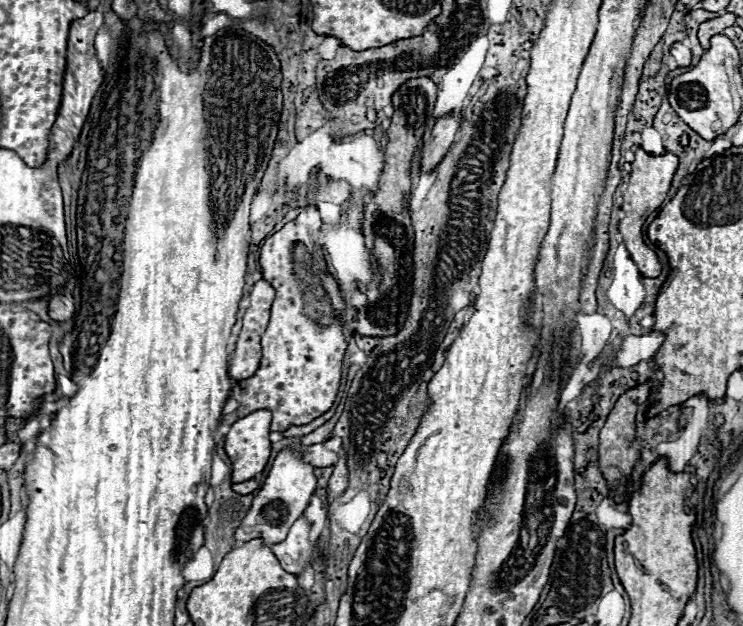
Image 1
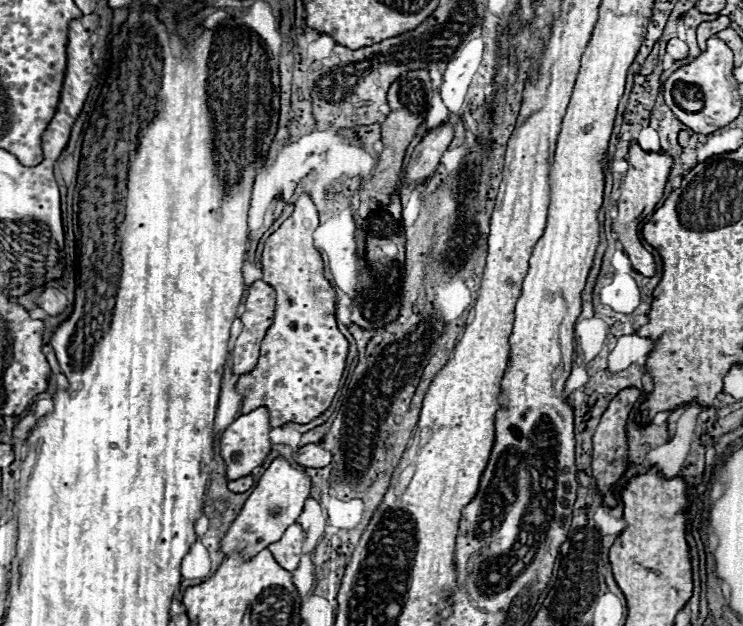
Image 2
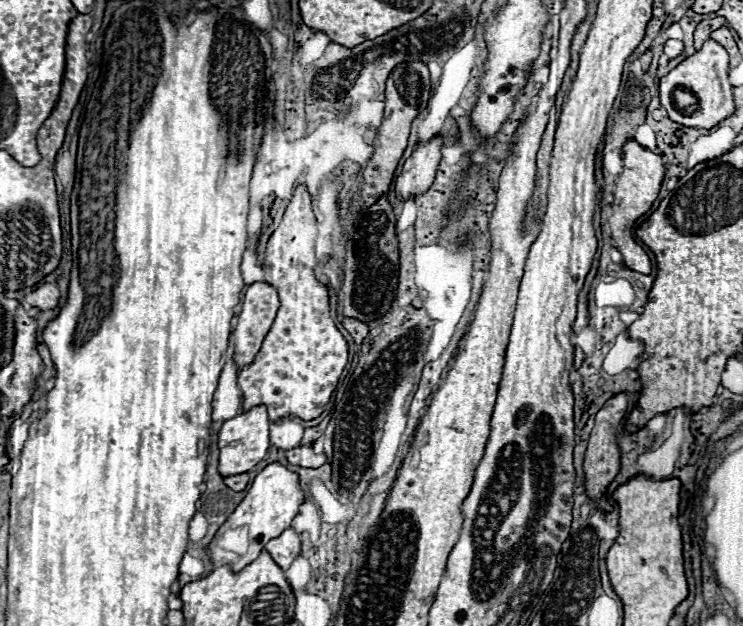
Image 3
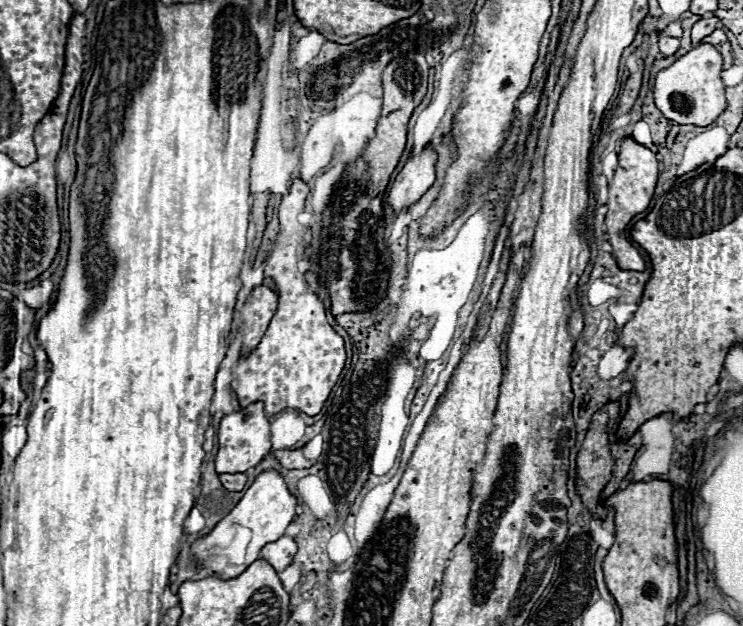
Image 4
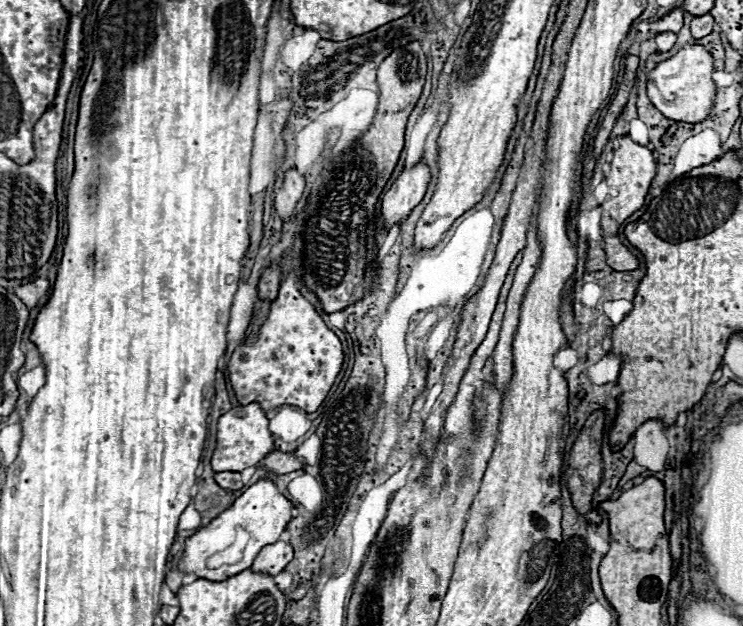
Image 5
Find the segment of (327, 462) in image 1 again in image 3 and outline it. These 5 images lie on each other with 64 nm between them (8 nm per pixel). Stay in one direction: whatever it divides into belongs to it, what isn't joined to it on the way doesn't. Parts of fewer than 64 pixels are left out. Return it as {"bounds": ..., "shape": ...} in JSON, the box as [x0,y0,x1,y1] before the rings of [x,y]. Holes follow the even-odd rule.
{"bounds":[286,446,326,468],"shape":[[[300,446],[294,450],[286,452],[286,458],[290,464],[302,466],[302,468],[320,468],[322,464],[326,464],[326,454],[316,454],[312,450],[312,446]]]}

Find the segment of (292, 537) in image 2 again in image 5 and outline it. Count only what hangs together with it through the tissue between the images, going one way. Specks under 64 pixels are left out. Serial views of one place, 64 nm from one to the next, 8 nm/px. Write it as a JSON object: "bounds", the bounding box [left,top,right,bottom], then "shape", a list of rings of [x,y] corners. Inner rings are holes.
{"bounds":[252,540,294,576],"shape":[[[278,540],[278,542],[268,544],[260,550],[260,554],[256,556],[256,560],[252,564],[252,570],[266,570],[268,574],[276,576],[288,566],[288,562],[292,558],[294,558],[292,544],[284,542],[284,540]]]}

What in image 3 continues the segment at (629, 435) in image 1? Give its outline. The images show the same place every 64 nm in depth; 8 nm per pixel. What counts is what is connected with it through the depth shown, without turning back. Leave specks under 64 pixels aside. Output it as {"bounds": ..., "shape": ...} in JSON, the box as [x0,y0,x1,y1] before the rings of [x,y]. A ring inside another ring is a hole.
{"bounds":[584,392,630,502],"shape":[[[620,392],[616,394],[614,398],[610,398],[604,408],[596,414],[596,424],[592,428],[592,434],[590,434],[590,440],[588,440],[588,450],[586,450],[586,456],[584,456],[584,472],[586,472],[586,492],[588,496],[598,502],[606,488],[610,486],[610,482],[616,478],[616,474],[620,472],[620,448],[618,448],[618,428],[620,428],[620,422],[624,420],[626,412],[628,412],[628,402],[630,402],[630,394],[626,392]]]}

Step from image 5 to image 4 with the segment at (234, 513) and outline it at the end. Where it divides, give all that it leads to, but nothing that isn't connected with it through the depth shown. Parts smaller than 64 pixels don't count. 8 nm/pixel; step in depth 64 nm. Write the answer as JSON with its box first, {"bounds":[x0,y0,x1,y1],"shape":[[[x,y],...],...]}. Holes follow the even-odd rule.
{"bounds":[192,468,298,578],"shape":[[[274,468],[264,470],[256,476],[236,508],[226,518],[222,518],[208,536],[198,538],[192,544],[192,552],[206,574],[218,572],[222,578],[234,578],[258,558],[266,542],[274,542],[274,538],[280,538],[286,532],[288,524],[296,516],[296,506],[298,498],[290,492],[282,472]]]}

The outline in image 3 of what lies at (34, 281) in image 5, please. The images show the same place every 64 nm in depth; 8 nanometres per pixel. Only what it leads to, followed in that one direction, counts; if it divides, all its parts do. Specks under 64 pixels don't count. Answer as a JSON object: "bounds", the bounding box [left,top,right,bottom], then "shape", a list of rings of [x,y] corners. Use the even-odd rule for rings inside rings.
{"bounds":[26,284,60,310],"shape":[[[42,284],[36,292],[26,296],[26,302],[40,310],[54,310],[60,306],[60,290],[54,284]]]}

